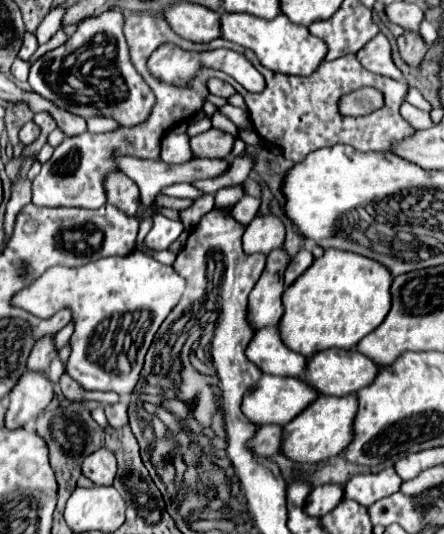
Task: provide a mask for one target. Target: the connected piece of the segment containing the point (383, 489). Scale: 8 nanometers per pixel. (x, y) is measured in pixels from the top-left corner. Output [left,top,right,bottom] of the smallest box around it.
[346,468,402,506]

